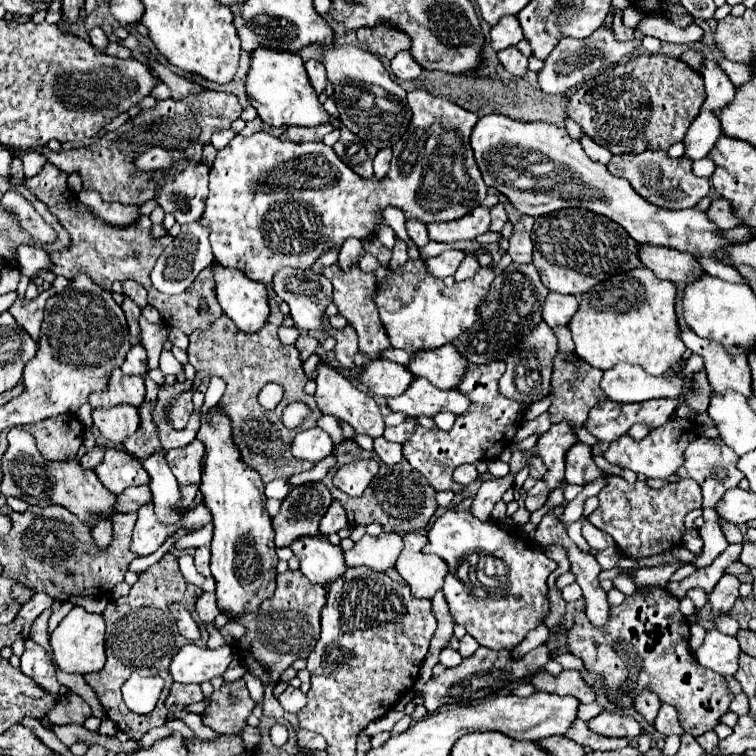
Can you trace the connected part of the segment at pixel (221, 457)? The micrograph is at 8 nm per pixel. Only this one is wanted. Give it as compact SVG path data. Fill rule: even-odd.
M222 406L210 408L202 420L200 430L196 436L206 446L206 458L204 458L204 470L202 470L202 484L200 492L206 502L206 508L210 508L212 524L214 524L214 536L212 536L212 556L210 556L210 570L216 580L216 598L218 608L226 612L228 616L240 616L244 612L258 610L260 602L270 598L274 594L276 586L276 546L274 546L274 530L270 516L264 508L266 496L264 496L264 482L260 480L258 472L254 468L242 464L242 456L232 440L232 428L230 418L222 412Z

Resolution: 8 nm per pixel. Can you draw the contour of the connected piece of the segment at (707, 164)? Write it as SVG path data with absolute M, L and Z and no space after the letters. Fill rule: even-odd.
M710 158L694 160L694 174L702 176L702 178L710 178L714 174L714 162Z

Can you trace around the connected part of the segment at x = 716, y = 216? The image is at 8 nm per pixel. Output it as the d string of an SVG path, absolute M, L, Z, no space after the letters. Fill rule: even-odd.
M722 198L712 200L706 216L710 216L710 220L714 220L714 224L718 224L718 228L736 228L736 226L740 226L740 220L732 214L730 204Z

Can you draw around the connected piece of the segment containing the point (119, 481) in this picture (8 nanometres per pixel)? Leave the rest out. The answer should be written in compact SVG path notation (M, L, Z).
M102 446L102 448L106 452L106 456L104 456L104 462L94 468L94 472L98 474L100 482L110 492L120 494L128 486L142 486L142 484L150 482L142 464L138 460L134 460L130 454L108 448L108 446Z

